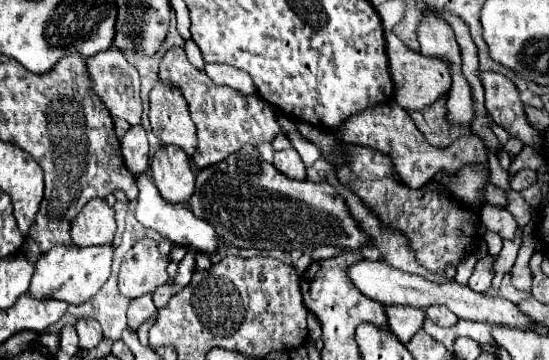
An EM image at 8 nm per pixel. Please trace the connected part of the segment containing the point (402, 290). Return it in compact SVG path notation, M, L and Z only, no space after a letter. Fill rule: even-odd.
M361 261L349 269L351 281L357 285L357 289L385 305L411 305L411 307L421 307L425 309L425 303L443 303L447 305L459 319L469 319L491 325L507 325L509 327L519 327L519 329L531 329L533 319L517 311L515 303L501 299L501 297L491 297L485 293L475 293L469 285L459 285L455 281L447 283L433 283L423 279L421 275L405 273L401 269L393 269L383 261Z

